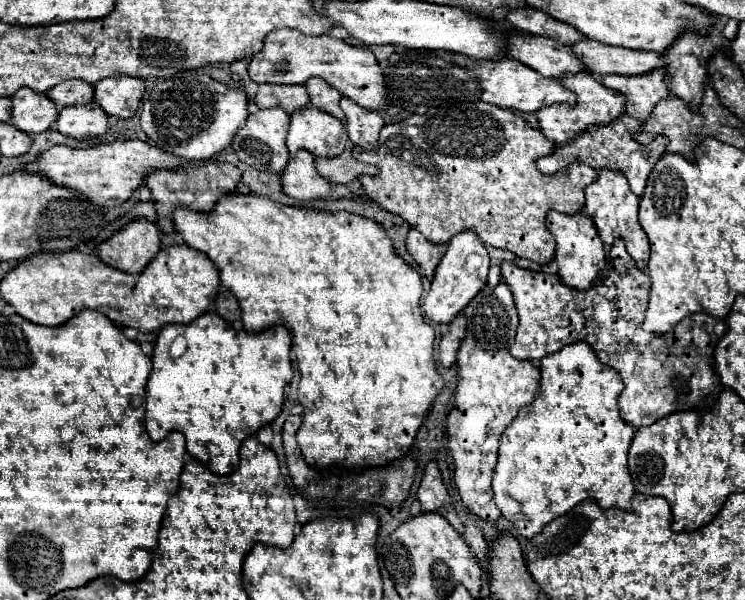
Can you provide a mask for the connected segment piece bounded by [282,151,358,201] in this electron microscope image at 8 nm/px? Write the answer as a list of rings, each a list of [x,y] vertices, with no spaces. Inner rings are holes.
[[[298,151],[290,165],[282,173],[282,189],[288,197],[306,201],[306,199],[356,199],[348,185],[332,185],[328,179],[320,177],[314,167],[314,157],[308,151]]]

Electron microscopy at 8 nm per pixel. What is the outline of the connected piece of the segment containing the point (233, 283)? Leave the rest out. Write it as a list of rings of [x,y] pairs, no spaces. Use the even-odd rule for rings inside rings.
[[[232,193],[232,197],[224,197],[224,201],[216,205],[216,213],[212,213],[212,217],[196,217],[196,213],[176,213],[176,223],[180,225],[180,235],[184,237],[186,245],[206,253],[216,263],[222,285],[236,295],[242,307],[244,331],[262,333],[266,331],[266,327],[284,325],[292,333],[292,349],[298,355],[298,369],[302,375],[298,385],[298,401],[304,407],[302,425],[296,433],[296,441],[304,461],[310,467],[322,471],[328,467],[342,467],[342,469],[384,467],[394,459],[404,459],[410,453],[416,433],[422,427],[434,399],[440,395],[444,387],[444,379],[440,377],[434,365],[434,355],[432,355],[436,337],[434,329],[424,321],[420,311],[422,279],[410,265],[402,261],[402,257],[396,255],[386,231],[376,221],[346,211],[324,213],[314,209],[287,206],[260,195],[242,195],[242,193]]]

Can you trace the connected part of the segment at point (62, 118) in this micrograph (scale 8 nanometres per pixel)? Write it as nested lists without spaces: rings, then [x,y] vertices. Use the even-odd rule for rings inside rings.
[[[96,101],[88,105],[72,105],[60,111],[56,127],[62,135],[78,141],[102,137],[108,131],[108,115],[96,105]]]

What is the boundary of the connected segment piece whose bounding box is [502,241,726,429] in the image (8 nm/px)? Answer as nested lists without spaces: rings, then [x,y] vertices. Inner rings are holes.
[[[622,241],[612,245],[608,261],[612,267],[602,275],[602,283],[588,291],[562,285],[558,275],[534,273],[514,263],[504,263],[502,279],[512,289],[520,315],[516,341],[510,353],[520,361],[540,361],[568,343],[588,343],[604,365],[620,373],[626,385],[618,397],[622,419],[636,429],[652,425],[676,411],[708,409],[714,405],[722,391],[722,383],[712,367],[712,351],[726,333],[726,323],[706,313],[696,313],[686,317],[676,327],[674,335],[646,333],[640,327],[648,307],[650,277],[636,269]]]

